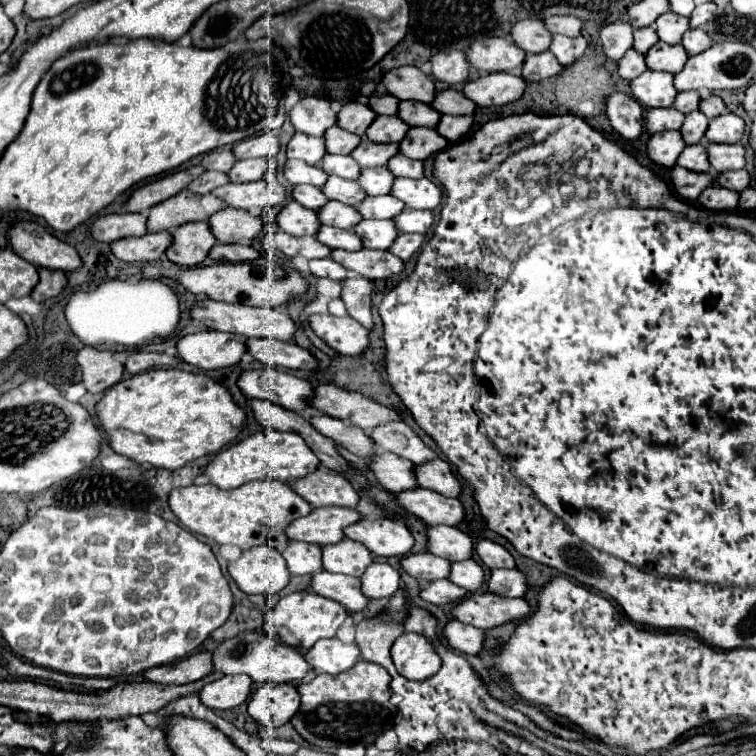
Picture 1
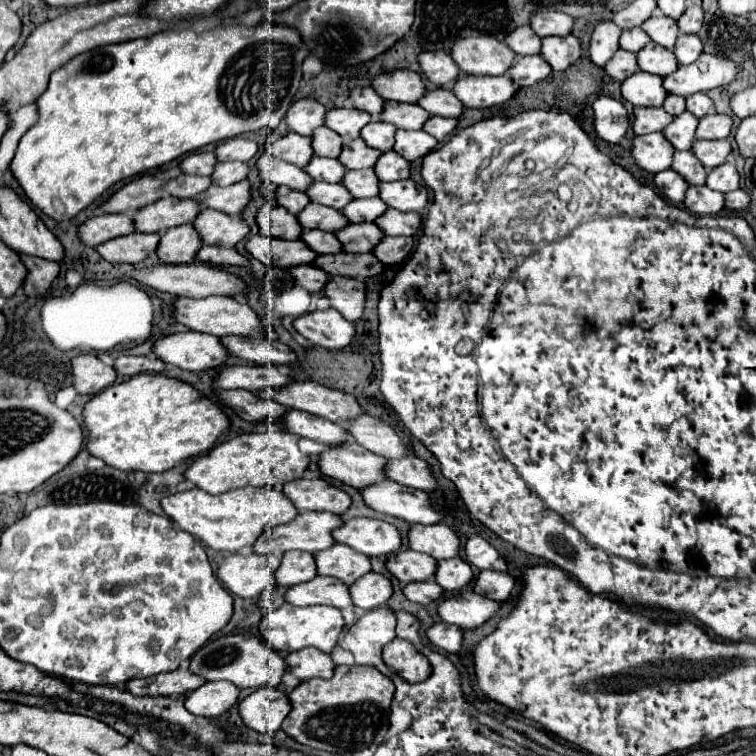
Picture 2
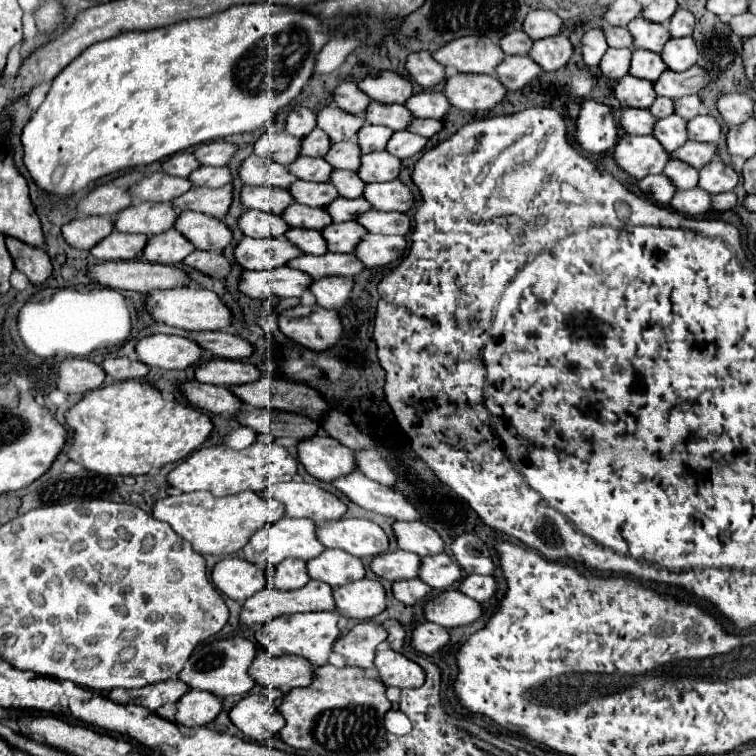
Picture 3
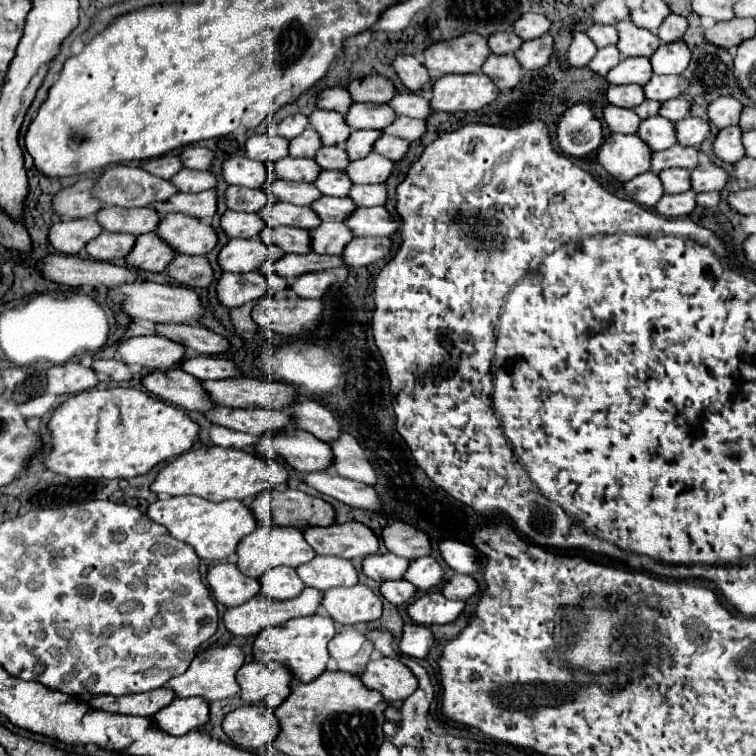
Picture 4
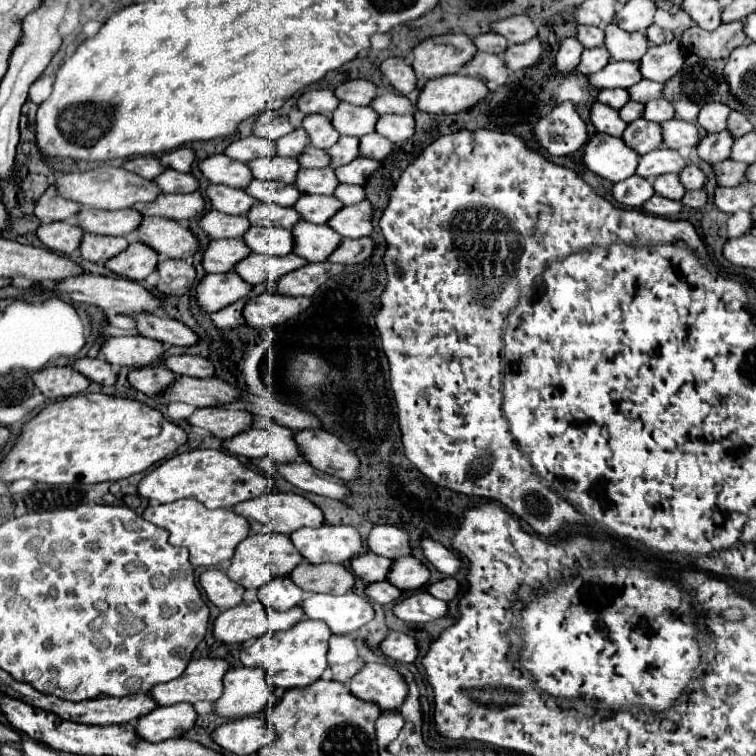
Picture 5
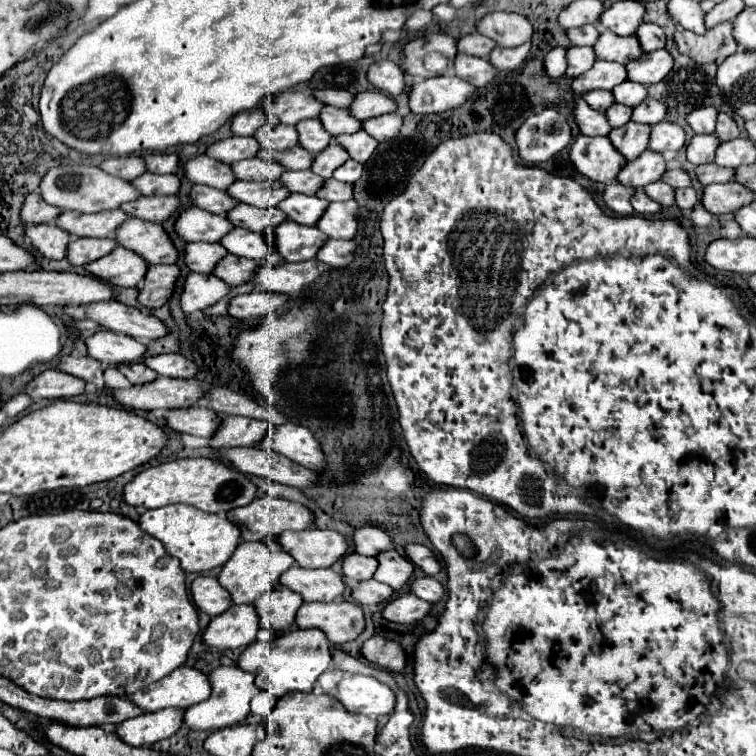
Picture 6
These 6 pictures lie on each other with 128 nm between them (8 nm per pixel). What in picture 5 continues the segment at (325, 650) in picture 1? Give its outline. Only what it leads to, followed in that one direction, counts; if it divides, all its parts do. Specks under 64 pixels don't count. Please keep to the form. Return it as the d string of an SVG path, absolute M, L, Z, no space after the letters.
M230 668L224 674L222 684L224 692L216 700L212 712L226 720L260 714L268 706L268 702L274 702L268 676L264 676L260 668Z

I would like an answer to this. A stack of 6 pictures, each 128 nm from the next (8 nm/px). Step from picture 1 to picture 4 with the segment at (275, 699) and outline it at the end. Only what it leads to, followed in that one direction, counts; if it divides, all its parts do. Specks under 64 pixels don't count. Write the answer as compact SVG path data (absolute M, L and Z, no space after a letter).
M250 704L232 710L224 718L222 730L232 740L232 744L242 750L256 750L266 746L280 734L274 712L264 704Z

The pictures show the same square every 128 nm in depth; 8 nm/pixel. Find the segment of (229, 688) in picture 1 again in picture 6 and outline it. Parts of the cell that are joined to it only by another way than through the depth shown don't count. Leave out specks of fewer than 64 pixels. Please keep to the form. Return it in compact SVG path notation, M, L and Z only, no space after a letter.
M166 708L154 714L140 714L118 724L114 732L130 746L152 746L180 730L180 712L182 710Z

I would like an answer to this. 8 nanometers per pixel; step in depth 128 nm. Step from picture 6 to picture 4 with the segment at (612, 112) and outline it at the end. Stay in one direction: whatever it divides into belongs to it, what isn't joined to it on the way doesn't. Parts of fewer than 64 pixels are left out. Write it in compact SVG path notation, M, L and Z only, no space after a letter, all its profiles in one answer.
M644 100L642 104L638 104L636 108L632 108L640 118L650 118L650 116L656 116L660 108L660 102L652 102L652 100Z

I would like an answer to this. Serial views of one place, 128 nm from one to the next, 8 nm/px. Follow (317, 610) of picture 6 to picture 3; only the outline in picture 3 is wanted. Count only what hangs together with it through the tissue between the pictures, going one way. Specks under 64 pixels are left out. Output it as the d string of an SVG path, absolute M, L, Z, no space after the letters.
M362 578L358 582L334 588L334 602L342 616L362 622L372 620L386 608L386 594L380 582Z

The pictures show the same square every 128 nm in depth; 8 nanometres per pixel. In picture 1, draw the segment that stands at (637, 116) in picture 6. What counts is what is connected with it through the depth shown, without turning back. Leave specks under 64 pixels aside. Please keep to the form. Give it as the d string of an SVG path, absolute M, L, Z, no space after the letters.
M710 94L708 98L702 98L702 100L700 100L700 104L698 104L698 110L700 110L700 112L704 112L708 118L716 118L716 116L720 116L720 114L728 112L728 108L724 106L722 98L720 98L720 96L716 96L716 94Z

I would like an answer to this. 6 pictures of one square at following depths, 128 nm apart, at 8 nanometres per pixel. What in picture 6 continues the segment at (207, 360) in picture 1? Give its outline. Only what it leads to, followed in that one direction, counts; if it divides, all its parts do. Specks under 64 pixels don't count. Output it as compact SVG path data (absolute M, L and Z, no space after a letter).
M100 330L84 340L88 356L108 364L136 362L144 356L146 346L126 334L114 334L110 330Z

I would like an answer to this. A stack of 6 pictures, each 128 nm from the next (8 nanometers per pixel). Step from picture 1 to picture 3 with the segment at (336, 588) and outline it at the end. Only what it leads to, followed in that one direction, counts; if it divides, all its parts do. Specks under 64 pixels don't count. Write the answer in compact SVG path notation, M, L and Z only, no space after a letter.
M310 580L304 588L300 588L300 592L276 592L272 588L264 588L242 604L240 624L266 624L286 614L320 610L334 610L332 588L328 588L328 584Z

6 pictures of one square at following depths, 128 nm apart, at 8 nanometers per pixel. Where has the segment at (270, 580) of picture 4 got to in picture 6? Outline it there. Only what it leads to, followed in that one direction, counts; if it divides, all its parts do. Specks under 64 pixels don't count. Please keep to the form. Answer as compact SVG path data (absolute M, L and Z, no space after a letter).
M276 584L272 592L266 592L260 596L260 600L254 604L258 618L260 618L260 628L272 630L276 634L282 634L294 624L294 616L300 608L302 600L296 596L296 592L284 588L282 584Z

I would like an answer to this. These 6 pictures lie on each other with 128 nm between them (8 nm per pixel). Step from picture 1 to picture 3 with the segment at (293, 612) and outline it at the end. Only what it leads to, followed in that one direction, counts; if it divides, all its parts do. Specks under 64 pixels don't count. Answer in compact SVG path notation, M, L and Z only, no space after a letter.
M338 612L292 614L292 616L282 616L280 620L272 620L272 622L264 624L256 632L256 640L272 656L294 654L294 656L306 658L312 666L324 666L328 662L328 656L332 652L336 638L340 636L340 630L336 624L338 624Z

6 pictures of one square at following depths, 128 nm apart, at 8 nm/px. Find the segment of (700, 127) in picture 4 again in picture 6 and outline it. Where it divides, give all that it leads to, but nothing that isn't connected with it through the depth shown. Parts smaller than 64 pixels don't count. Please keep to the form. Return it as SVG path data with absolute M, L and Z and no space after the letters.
M658 122L652 126L650 132L650 150L652 152L666 152L666 150L680 150L686 144L686 134L678 124L672 122Z

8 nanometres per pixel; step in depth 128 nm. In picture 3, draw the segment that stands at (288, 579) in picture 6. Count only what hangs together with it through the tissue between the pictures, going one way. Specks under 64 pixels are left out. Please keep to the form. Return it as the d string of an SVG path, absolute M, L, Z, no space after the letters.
M324 550L320 556L316 556L316 560L308 560L306 572L310 580L326 582L332 588L364 578L362 560L340 550Z

